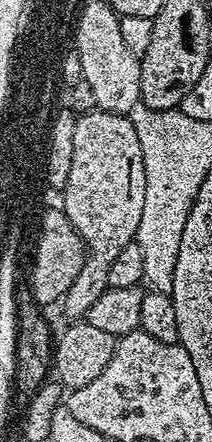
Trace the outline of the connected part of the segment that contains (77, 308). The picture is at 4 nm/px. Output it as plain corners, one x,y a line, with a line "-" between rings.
95,110
79,115
72,130
72,166
65,188
61,189
61,211
82,237
88,255
76,282
59,300
44,306
46,323
51,326
77,324
92,310
92,302
107,292
108,266
124,246
135,243
140,214
144,214
144,154
129,115

